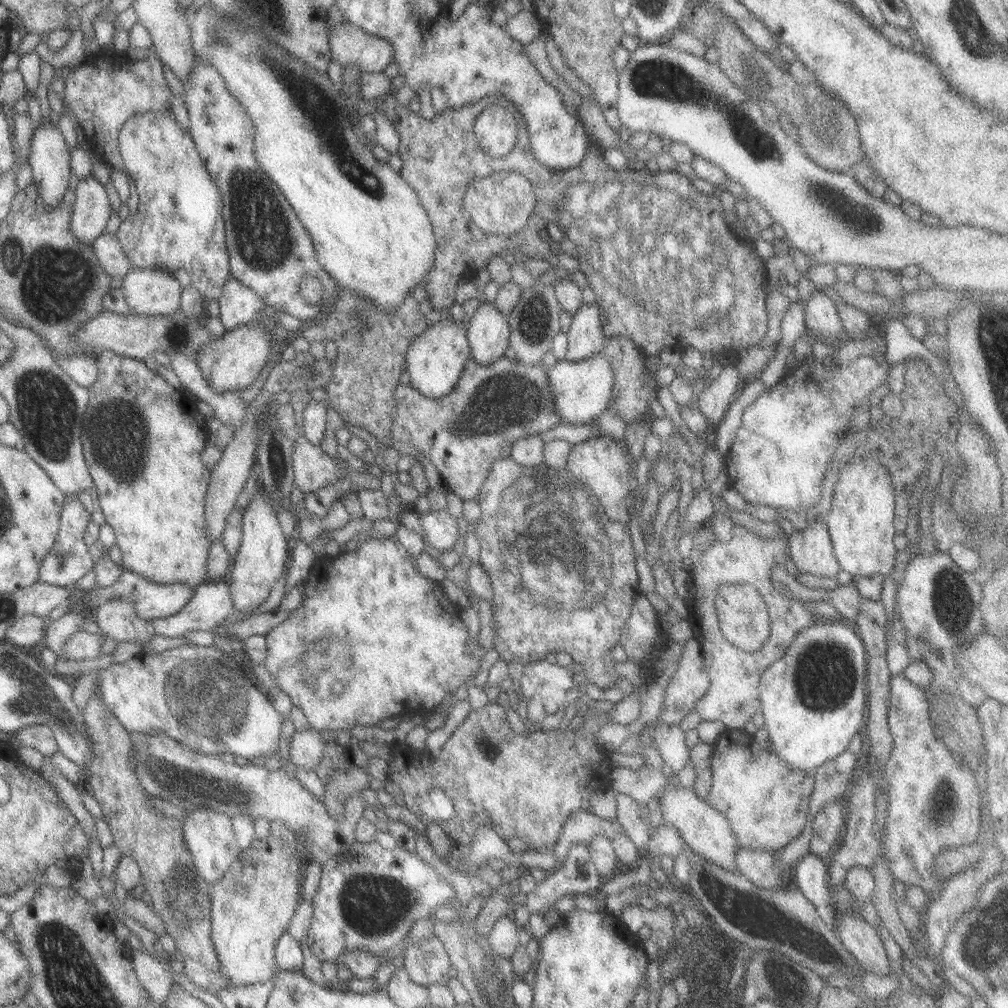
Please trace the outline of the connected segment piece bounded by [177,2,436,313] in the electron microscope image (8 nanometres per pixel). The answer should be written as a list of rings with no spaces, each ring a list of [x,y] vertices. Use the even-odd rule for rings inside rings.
[[[177,2],[177,4],[178,4],[178,5],[179,5],[179,6],[180,6],[180,9],[181,9],[181,10],[182,10],[182,13],[183,13],[183,14],[184,14],[184,17],[185,17],[185,18],[186,18],[186,19],[187,19],[187,20],[188,20],[188,21],[189,21],[189,22],[190,22],[190,41],[191,41],[191,50],[193,50],[193,54],[194,54],[194,56],[195,56],[195,59],[196,59],[196,61],[197,61],[197,62],[203,62],[203,64],[207,64],[207,66],[211,66],[211,68],[213,68],[213,70],[215,70],[215,72],[217,72],[217,73],[219,73],[219,76],[220,76],[220,77],[221,77],[221,78],[222,78],[222,79],[223,79],[223,82],[224,82],[224,83],[225,83],[225,88],[226,88],[226,89],[227,89],[227,92],[228,92],[228,93],[229,93],[229,94],[231,94],[231,96],[233,96],[233,98],[236,98],[236,101],[237,101],[237,102],[238,102],[238,103],[239,103],[239,104],[240,104],[240,106],[241,106],[241,107],[243,107],[243,108],[244,108],[244,109],[245,109],[245,112],[246,112],[246,113],[247,113],[247,114],[248,114],[248,115],[249,115],[249,118],[250,118],[250,119],[251,119],[251,122],[252,122],[252,125],[253,125],[253,128],[254,128],[254,134],[253,134],[253,142],[254,142],[254,143],[253,143],[253,146],[252,146],[252,147],[253,147],[253,156],[254,156],[254,159],[255,159],[255,165],[257,165],[257,166],[258,166],[258,169],[259,169],[259,170],[261,170],[261,172],[264,172],[264,173],[265,173],[265,174],[266,174],[266,175],[267,175],[267,176],[268,176],[268,177],[269,177],[269,178],[270,178],[270,181],[271,181],[271,182],[273,182],[273,184],[275,184],[275,186],[277,186],[277,188],[279,188],[279,192],[281,192],[281,194],[283,194],[283,198],[285,198],[285,200],[287,200],[287,202],[289,202],[289,206],[291,206],[291,208],[293,208],[293,210],[292,210],[292,212],[295,212],[295,214],[294,214],[294,215],[295,215],[295,216],[296,216],[296,217],[297,217],[297,220],[299,220],[299,222],[300,222],[300,223],[301,223],[301,226],[303,226],[303,228],[304,228],[304,229],[305,229],[305,230],[306,230],[306,231],[307,231],[307,234],[308,234],[308,235],[309,235],[309,236],[310,236],[310,239],[311,239],[311,242],[312,242],[312,247],[313,247],[313,250],[314,250],[314,253],[315,253],[315,256],[316,256],[316,259],[317,259],[317,262],[318,262],[318,263],[319,263],[319,264],[320,264],[320,265],[321,265],[321,268],[323,268],[323,270],[325,270],[325,272],[327,272],[327,274],[329,274],[329,276],[331,276],[331,278],[332,278],[332,279],[333,279],[333,280],[334,280],[334,281],[335,281],[335,282],[336,282],[336,286],[337,286],[337,288],[338,288],[338,289],[343,289],[343,290],[348,290],[348,291],[349,291],[349,292],[350,292],[350,293],[351,293],[351,294],[355,294],[355,296],[357,296],[357,297],[359,297],[359,298],[363,298],[363,300],[368,300],[368,301],[369,301],[369,302],[371,302],[371,304],[374,304],[374,305],[375,305],[375,306],[376,306],[376,308],[380,308],[380,309],[381,309],[381,310],[383,310],[383,312],[387,312],[387,313],[393,313],[393,312],[394,312],[394,310],[395,310],[395,309],[397,309],[397,308],[398,308],[398,306],[399,306],[399,305],[401,305],[401,304],[402,304],[402,302],[403,302],[403,301],[405,301],[405,300],[406,300],[406,298],[407,298],[407,297],[409,297],[409,296],[411,296],[411,294],[410,294],[410,292],[411,292],[411,290],[412,290],[412,288],[415,288],[415,286],[422,286],[422,282],[423,282],[423,281],[424,281],[424,276],[425,276],[425,275],[426,275],[426,272],[427,272],[427,271],[428,271],[428,270],[429,270],[429,271],[431,271],[431,270],[432,270],[432,269],[433,269],[433,266],[434,266],[434,257],[435,257],[435,252],[436,252],[436,246],[435,246],[435,237],[434,237],[434,236],[433,236],[433,233],[432,233],[432,228],[431,228],[431,225],[430,225],[430,222],[429,222],[429,219],[428,219],[428,218],[427,218],[427,215],[426,215],[426,213],[425,213],[425,212],[424,212],[424,211],[423,211],[423,208],[422,208],[422,207],[421,207],[421,206],[420,206],[420,203],[419,203],[419,200],[418,200],[418,199],[417,199],[417,195],[416,195],[416,194],[415,194],[415,193],[414,193],[414,192],[413,192],[413,190],[411,190],[411,187],[410,187],[410,186],[409,186],[409,185],[408,185],[408,184],[407,184],[407,183],[406,183],[406,182],[405,182],[405,181],[404,181],[404,180],[403,180],[403,179],[402,179],[402,178],[401,178],[401,177],[400,177],[400,176],[399,176],[399,173],[398,173],[398,172],[395,172],[395,171],[393,171],[393,169],[391,169],[391,168],[390,168],[390,167],[389,167],[389,165],[387,165],[387,163],[383,163],[383,162],[381,162],[381,161],[380,161],[380,160],[377,160],[377,159],[375,159],[375,157],[373,157],[373,154],[372,154],[372,153],[371,153],[371,149],[369,149],[369,147],[365,147],[365,145],[363,145],[363,144],[362,144],[362,143],[361,143],[361,142],[360,142],[360,141],[359,141],[359,139],[357,139],[357,137],[356,137],[356,136],[355,136],[355,133],[354,133],[354,128],[352,128],[352,127],[351,127],[351,122],[349,122],[349,121],[348,121],[348,120],[347,120],[347,115],[346,115],[346,114],[347,114],[347,112],[346,112],[346,111],[345,111],[345,110],[342,110],[342,106],[340,106],[340,104],[339,104],[339,101],[338,101],[338,94],[337,94],[337,91],[336,91],[336,87],[335,87],[335,86],[333,86],[333,85],[332,85],[332,84],[331,84],[331,81],[330,81],[330,80],[329,80],[329,79],[328,79],[328,78],[327,78],[327,75],[326,75],[326,74],[325,74],[325,72],[324,72],[324,73],[319,73],[319,71],[315,71],[315,70],[313,70],[313,69],[311,69],[311,67],[307,67],[307,65],[305,65],[305,63],[303,63],[303,61],[299,61],[299,59],[295,59],[295,58],[293,58],[293,57],[291,57],[291,56],[289,56],[289,55],[287,55],[287,53],[285,53],[285,51],[281,51],[281,49],[279,49],[279,46],[277,46],[277,45],[276,45],[276,44],[274,44],[274,42],[270,42],[270,40],[266,40],[266,38],[264,38],[264,36],[262,36],[262,34],[258,34],[258,32],[256,32],[256,30],[244,30],[244,28],[242,28],[242,26],[237,26],[237,25],[236,25],[236,24],[226,24],[226,26],[222,26],[222,24],[220,24],[220,22],[221,22],[221,21],[222,21],[222,18],[218,18],[218,16],[214,16],[214,12],[212,12],[212,8],[210,8],[210,6],[211,6],[211,5],[209,5],[209,2],[206,2],[206,3],[205,3],[205,4],[203,4],[203,6],[200,6],[200,7],[199,7],[199,8],[198,8],[198,9],[197,9],[197,10],[196,10],[196,11],[195,11],[195,12],[192,12],[192,11],[191,11],[191,10],[190,10],[190,6],[188,6],[188,7],[187,7],[187,8],[185,8],[185,9],[183,9],[183,8],[182,8],[182,7],[181,7],[181,5],[180,5],[180,4],[179,4],[179,3],[178,3],[178,2]]]

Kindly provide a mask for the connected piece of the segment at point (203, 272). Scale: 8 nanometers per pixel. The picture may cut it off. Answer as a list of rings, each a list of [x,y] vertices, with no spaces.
[[[145,111],[132,115],[121,125],[117,152],[122,160],[124,173],[135,187],[138,202],[136,211],[120,221],[115,236],[122,244],[130,268],[166,270],[173,276],[181,270],[188,274],[189,284],[206,302],[216,301],[224,282],[230,277],[221,196],[195,150],[190,134],[181,130],[175,122],[172,113]]]

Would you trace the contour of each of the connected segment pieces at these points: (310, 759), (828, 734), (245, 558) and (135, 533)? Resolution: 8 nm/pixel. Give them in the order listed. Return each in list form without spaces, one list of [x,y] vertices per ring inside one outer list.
[[[308,727],[303,731],[295,731],[286,747],[282,748],[283,760],[287,760],[294,768],[313,770],[321,758],[322,740],[320,733]]]
[[[818,619],[817,622],[808,626],[805,630],[796,632],[792,638],[791,644],[784,650],[784,653],[772,662],[760,676],[760,681],[757,687],[757,693],[760,704],[760,713],[763,717],[763,728],[766,730],[770,745],[771,752],[777,755],[777,758],[786,764],[789,770],[800,770],[803,773],[815,772],[819,765],[822,765],[827,760],[835,758],[840,752],[845,750],[849,739],[855,732],[862,731],[863,722],[865,719],[864,710],[866,707],[866,686],[865,671],[866,671],[866,654],[859,641],[858,634],[855,629],[844,621],[829,622]]]
[[[261,489],[254,493],[251,503],[242,511],[241,538],[236,553],[231,558],[228,589],[232,602],[232,610],[252,614],[271,590],[283,572],[283,564],[287,560],[287,541],[279,529],[275,510],[270,498]]]
[[[103,350],[95,356],[94,362],[97,368],[97,379],[87,388],[88,402],[83,413],[80,444],[82,456],[87,466],[87,474],[92,481],[91,489],[94,489],[97,493],[98,502],[95,507],[101,511],[105,524],[108,524],[113,530],[113,534],[115,534],[114,545],[117,546],[121,555],[119,565],[126,571],[138,574],[149,582],[162,584],[182,582],[185,586],[194,590],[196,586],[209,581],[205,572],[205,560],[207,560],[207,551],[210,549],[210,544],[207,542],[207,536],[205,536],[205,530],[203,529],[205,529],[204,500],[210,470],[201,463],[199,457],[199,453],[206,446],[209,423],[196,412],[193,400],[180,393],[174,393],[172,386],[169,386],[155,371],[145,366],[145,360],[125,358],[113,354],[109,350]]]

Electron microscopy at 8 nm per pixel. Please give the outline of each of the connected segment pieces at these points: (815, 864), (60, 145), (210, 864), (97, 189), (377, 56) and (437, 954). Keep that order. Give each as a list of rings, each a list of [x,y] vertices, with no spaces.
[[[809,854],[801,857],[792,874],[795,889],[813,904],[821,922],[831,928],[837,911],[833,905],[834,890],[829,888],[828,880],[826,862]]]
[[[41,121],[31,135],[26,163],[31,168],[32,184],[45,209],[53,209],[62,200],[70,176],[69,153],[68,146],[63,141],[60,131],[55,127],[54,121]]]
[[[207,808],[187,810],[187,817],[180,819],[180,833],[191,855],[198,878],[207,885],[217,883],[241,852],[233,840],[230,817],[214,810]]]
[[[92,175],[76,184],[75,202],[70,208],[69,228],[77,242],[91,245],[104,232],[111,208],[102,182]]]
[[[327,26],[330,61],[355,66],[360,72],[382,73],[391,62],[389,43],[368,34],[358,26]]]
[[[430,936],[425,940],[409,945],[404,950],[403,970],[411,982],[426,987],[428,984],[447,985],[450,962],[436,937]]]

